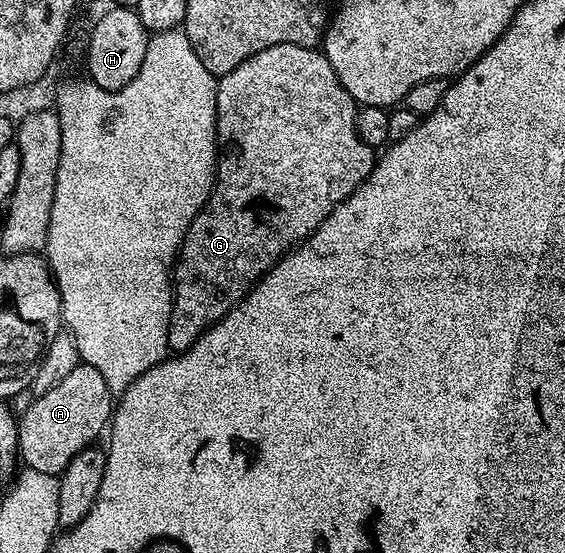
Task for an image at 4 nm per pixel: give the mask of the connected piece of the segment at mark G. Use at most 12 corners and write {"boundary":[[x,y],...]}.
{"boundary":[[323,51],[216,85],[216,182],[180,243],[185,352],[378,159]]}

